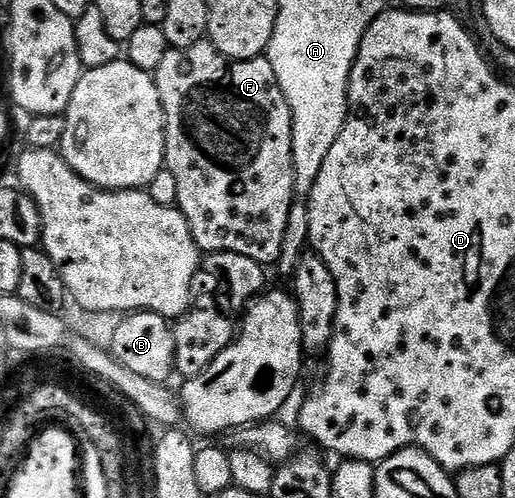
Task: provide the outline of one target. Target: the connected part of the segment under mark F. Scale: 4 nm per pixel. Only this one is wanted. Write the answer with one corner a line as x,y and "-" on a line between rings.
208,41
197,43
195,47
180,49
175,47
160,61
160,69
153,72
154,84
160,93
160,101
166,118
166,161
165,170
176,177
176,193
179,211
188,221
192,237
202,253
240,253
240,257
252,257
252,261
263,265
277,264
284,242
284,231
288,226
288,213
296,198
294,189
294,166
292,165
292,113
272,65
264,57
234,61
223,55

